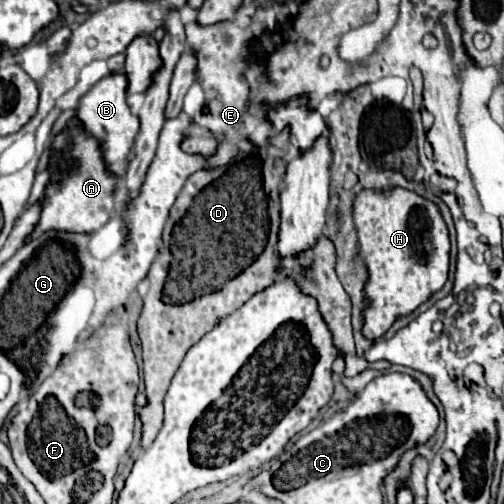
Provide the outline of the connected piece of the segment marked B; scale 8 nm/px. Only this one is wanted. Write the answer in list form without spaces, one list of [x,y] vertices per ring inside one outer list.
[[[113,72],[113,74],[107,74],[105,78],[101,78],[97,84],[93,84],[81,96],[79,106],[77,106],[77,118],[85,124],[87,132],[91,132],[93,136],[97,136],[103,142],[105,164],[117,176],[125,174],[125,168],[129,162],[127,158],[133,148],[135,136],[139,132],[139,118],[127,106],[125,92],[127,92],[127,76],[123,72]]]

